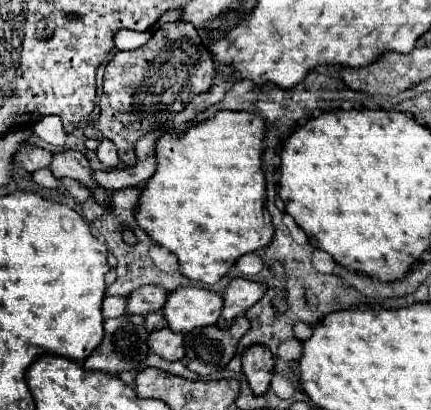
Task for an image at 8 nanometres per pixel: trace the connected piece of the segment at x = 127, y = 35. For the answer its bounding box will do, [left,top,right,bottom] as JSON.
[114,30,152,50]

